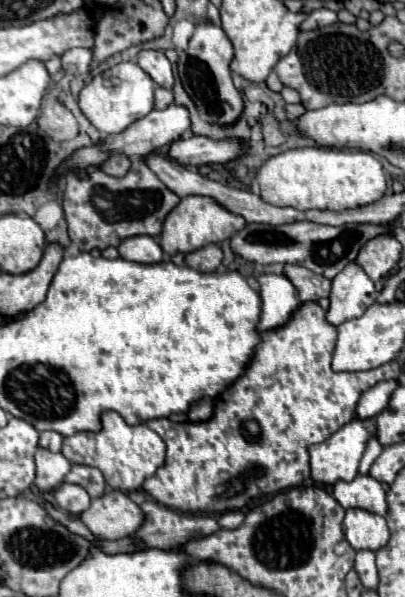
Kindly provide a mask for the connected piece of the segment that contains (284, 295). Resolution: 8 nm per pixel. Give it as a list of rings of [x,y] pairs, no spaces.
[[[260,274],[260,300],[262,300],[262,312],[258,320],[258,332],[280,328],[280,324],[288,322],[288,316],[300,308],[300,300],[296,296],[294,284],[284,274]]]

